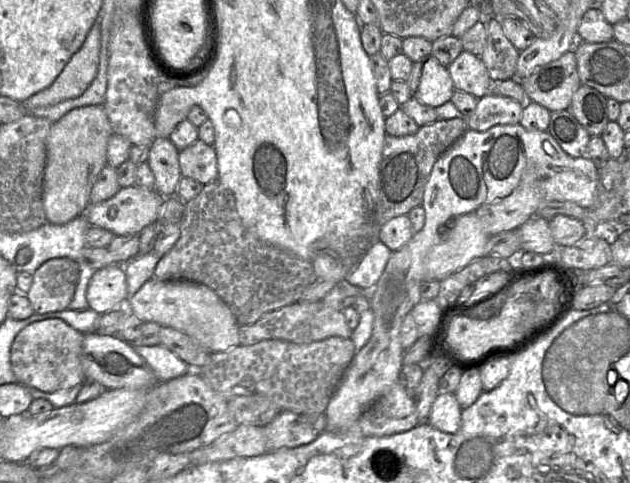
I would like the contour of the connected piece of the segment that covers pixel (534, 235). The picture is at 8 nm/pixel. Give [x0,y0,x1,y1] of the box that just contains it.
[518,216,556,256]

